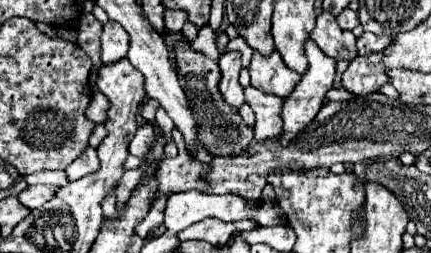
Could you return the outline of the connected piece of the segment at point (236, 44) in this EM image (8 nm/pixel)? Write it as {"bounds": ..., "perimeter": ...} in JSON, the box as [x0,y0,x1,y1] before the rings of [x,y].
{"bounds":[226,36,253,68],"perimeter":[[[238,36],[230,40],[226,46],[226,51],[237,50],[243,55],[243,66],[242,68],[248,68],[253,50],[248,46],[246,41],[242,37]]]}

